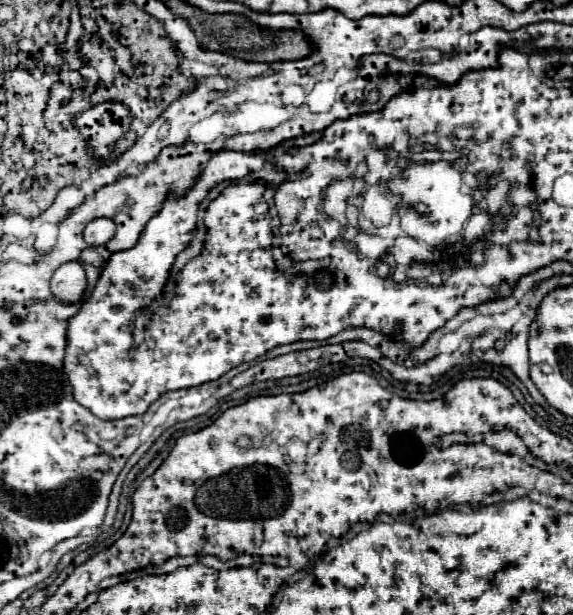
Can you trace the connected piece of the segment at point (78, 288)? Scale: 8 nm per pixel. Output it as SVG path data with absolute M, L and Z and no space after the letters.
M68 261L52 277L52 295L64 303L78 303L86 291L86 271L80 261Z

